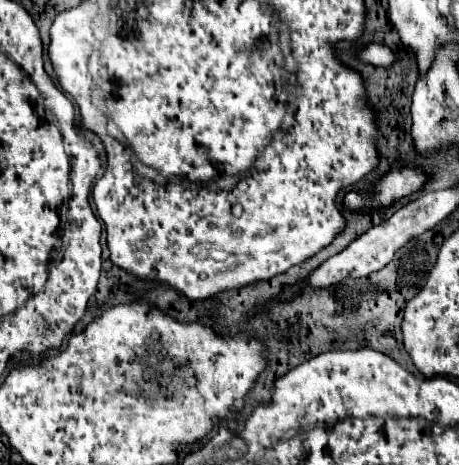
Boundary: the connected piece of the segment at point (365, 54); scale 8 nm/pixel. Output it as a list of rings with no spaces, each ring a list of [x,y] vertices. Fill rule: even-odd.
[[[371,43],[365,49],[359,51],[359,57],[371,65],[379,65],[379,67],[389,67],[395,61],[395,55],[391,53],[389,47],[379,45],[379,43]]]

